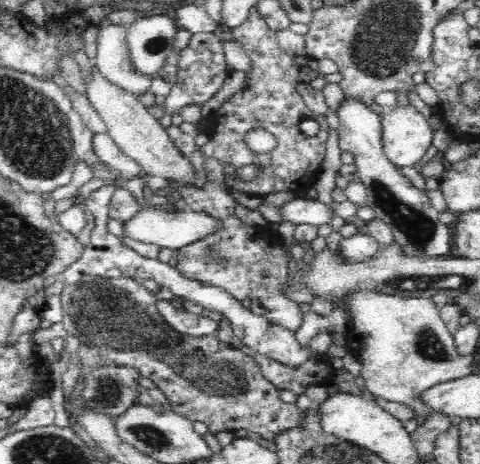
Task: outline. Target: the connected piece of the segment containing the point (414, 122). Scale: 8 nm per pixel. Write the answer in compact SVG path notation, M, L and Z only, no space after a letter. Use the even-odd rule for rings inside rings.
M411 104L407 106L393 106L382 114L381 126L383 126L382 142L384 154L393 165L397 167L413 167L419 163L425 155L431 154L434 130L429 126L428 119L423 117Z

